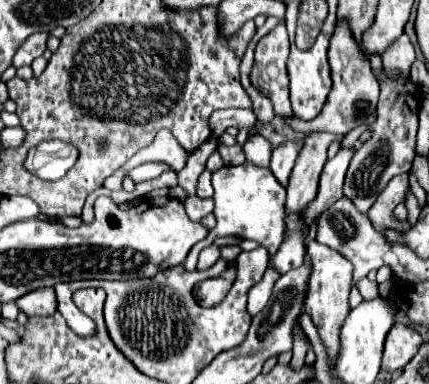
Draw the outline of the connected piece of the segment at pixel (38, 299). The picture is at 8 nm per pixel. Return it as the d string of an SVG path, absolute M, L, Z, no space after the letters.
M37 288L17 300L17 306L27 316L51 316L57 310L53 288Z

